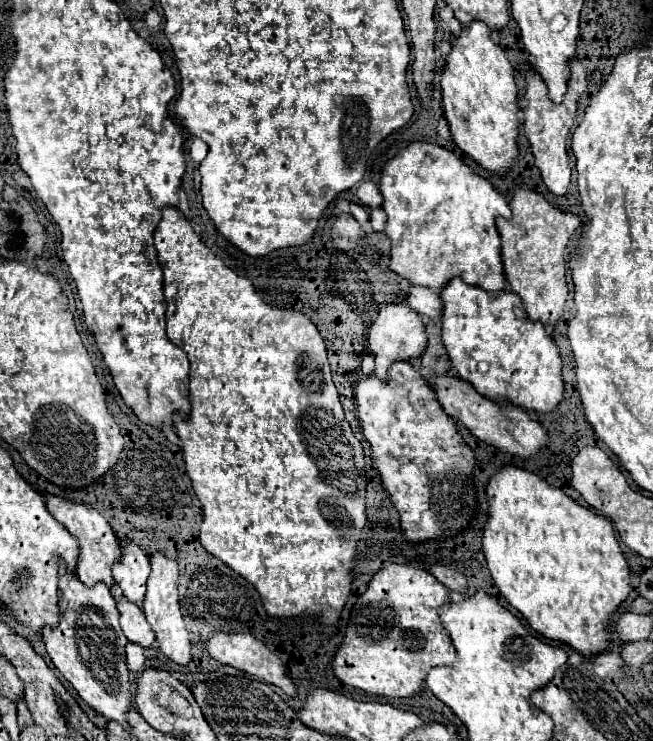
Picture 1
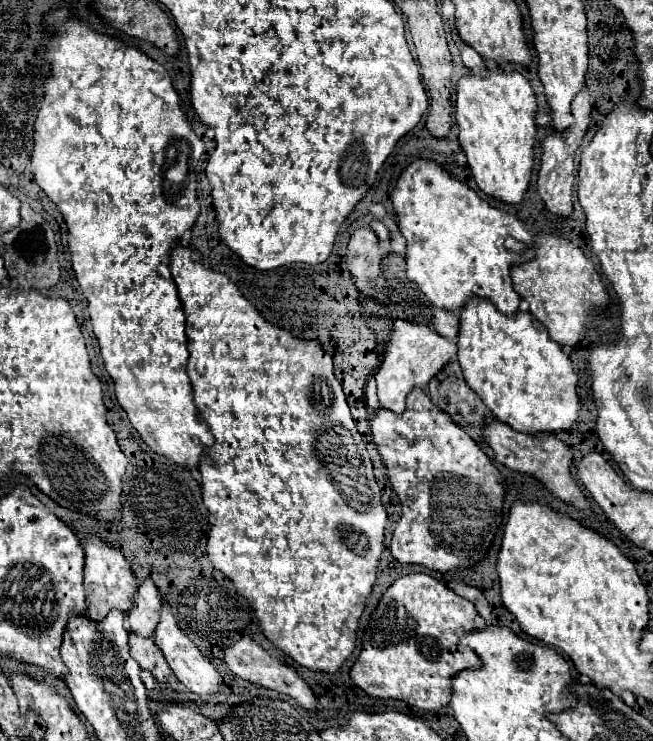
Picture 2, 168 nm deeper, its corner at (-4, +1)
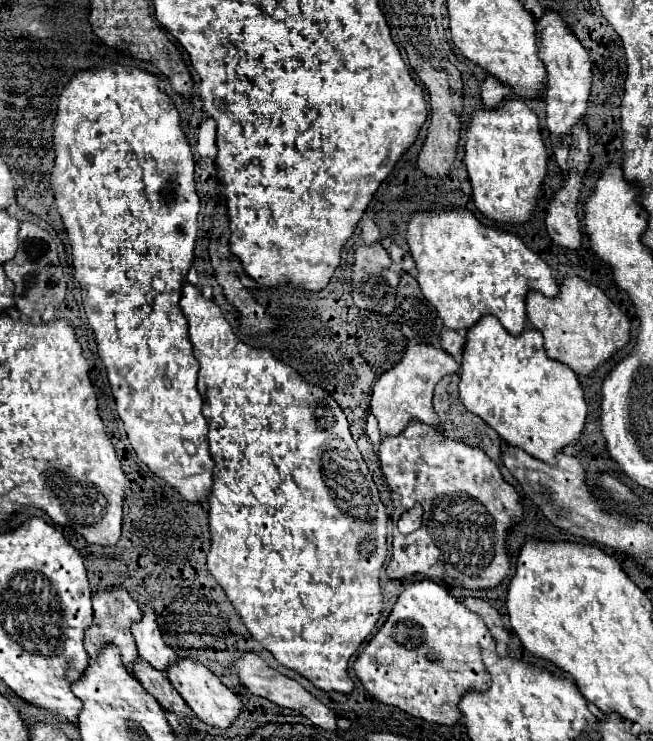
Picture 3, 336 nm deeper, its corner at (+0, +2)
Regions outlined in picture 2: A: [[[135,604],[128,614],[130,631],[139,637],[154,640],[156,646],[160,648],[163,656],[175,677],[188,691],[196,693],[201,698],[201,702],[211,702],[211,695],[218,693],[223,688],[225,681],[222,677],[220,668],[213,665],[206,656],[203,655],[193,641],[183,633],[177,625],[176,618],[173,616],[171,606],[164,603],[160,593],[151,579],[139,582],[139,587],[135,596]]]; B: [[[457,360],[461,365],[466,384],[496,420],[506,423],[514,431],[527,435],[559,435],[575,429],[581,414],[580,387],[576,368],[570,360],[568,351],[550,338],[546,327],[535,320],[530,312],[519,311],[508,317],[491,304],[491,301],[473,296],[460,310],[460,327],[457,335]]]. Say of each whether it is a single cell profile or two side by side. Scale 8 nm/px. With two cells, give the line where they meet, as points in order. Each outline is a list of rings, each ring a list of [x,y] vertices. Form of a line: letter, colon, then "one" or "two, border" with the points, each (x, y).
A: two, border (163, 602), (160, 608), (160, 619), (153, 632), (153, 639)
B: one

